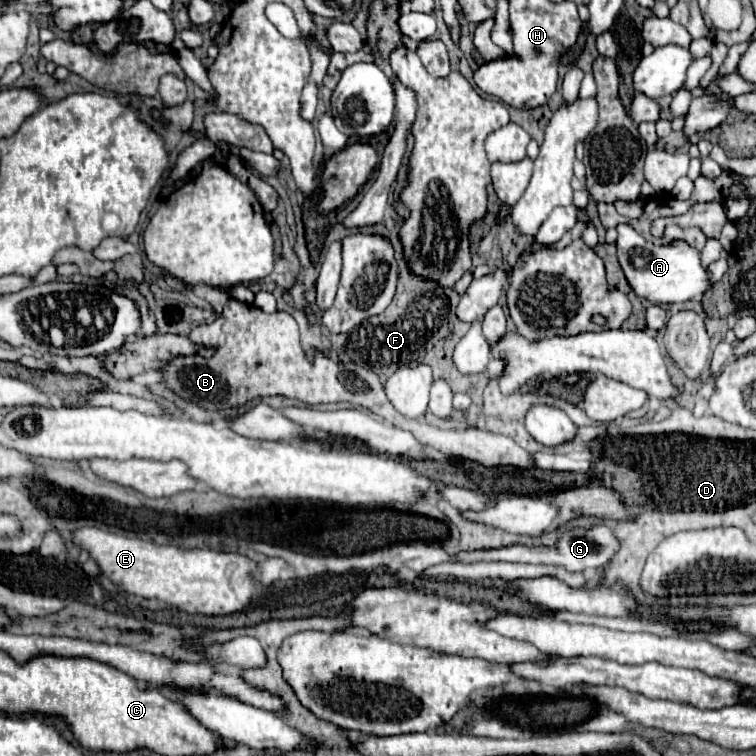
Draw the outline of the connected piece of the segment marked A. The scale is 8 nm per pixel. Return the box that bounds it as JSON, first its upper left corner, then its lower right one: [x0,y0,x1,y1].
[618,225,712,303]

